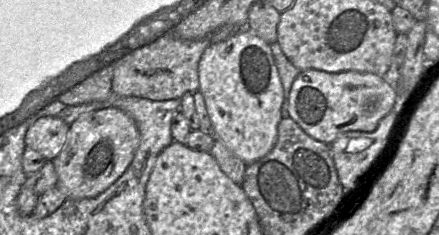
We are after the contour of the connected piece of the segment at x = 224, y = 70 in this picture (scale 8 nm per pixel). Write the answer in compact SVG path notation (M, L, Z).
M249 29L232 35L227 40L208 46L198 65L199 89L203 95L215 139L221 141L245 164L251 164L274 147L277 140L278 124L282 119L284 101L282 83L274 58L268 45Z

